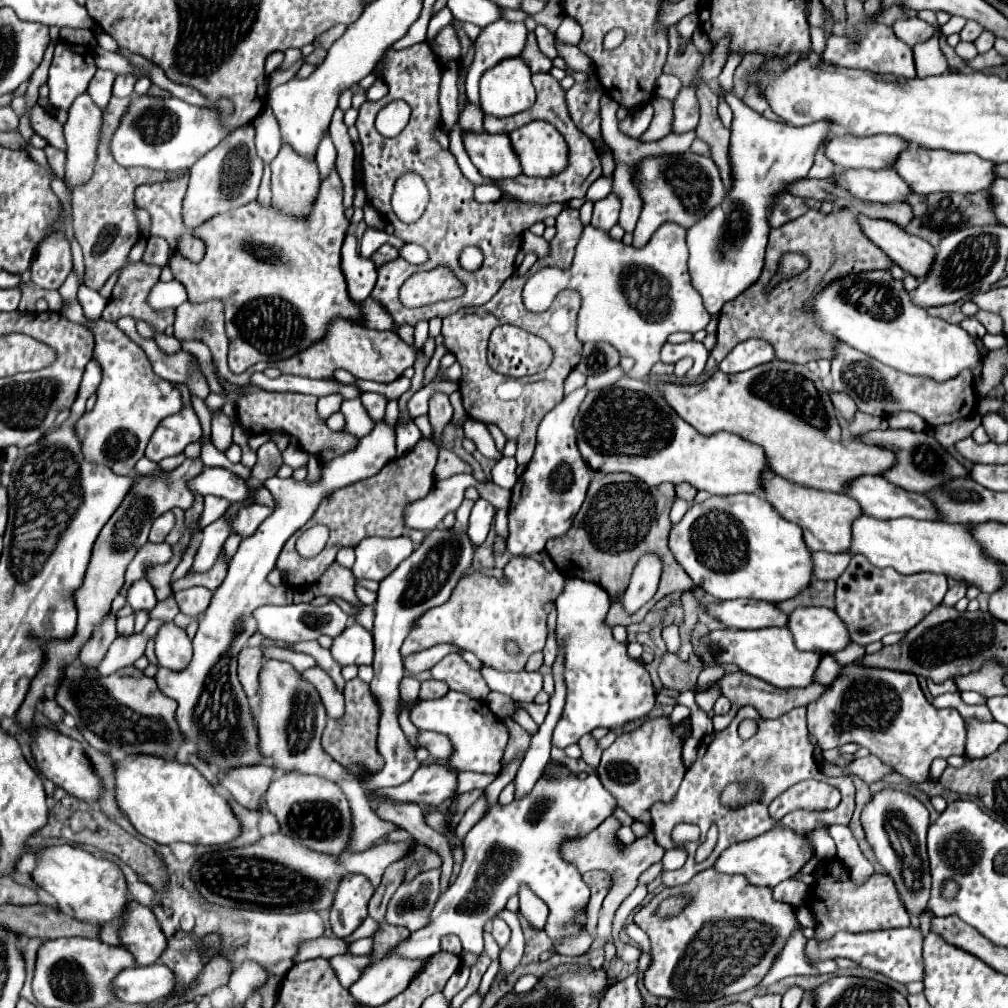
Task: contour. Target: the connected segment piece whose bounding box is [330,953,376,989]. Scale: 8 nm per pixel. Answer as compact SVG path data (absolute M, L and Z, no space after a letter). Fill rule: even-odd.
M344 953L344 955L336 955L330 959L330 967L336 973L340 985L344 985L346 989L360 979L360 975L364 973L366 967L370 967L372 963L376 963L376 959L372 955L352 955L352 953Z

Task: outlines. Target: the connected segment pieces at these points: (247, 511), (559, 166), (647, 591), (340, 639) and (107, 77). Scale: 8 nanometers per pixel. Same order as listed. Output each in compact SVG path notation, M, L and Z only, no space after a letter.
M252 504L250 507L242 507L232 521L232 531L240 533L242 537L248 537L256 531L256 527L272 513L270 507L260 504Z
M532 121L510 133L522 161L524 175L552 177L568 167L568 143L558 129L544 121Z
M644 555L638 561L638 565L636 565L636 569L632 573L632 579L628 583L628 589L626 589L624 597L622 597L624 609L628 613L638 611L646 601L650 601L654 597L660 575L662 575L662 557Z
M350 625L334 639L330 651L340 665L370 665L374 657L372 633L362 625Z
M98 69L96 75L92 77L90 85L88 85L88 93L92 97L92 101L104 109L104 105L108 105L108 99L112 97L112 85L114 85L116 75L108 69Z

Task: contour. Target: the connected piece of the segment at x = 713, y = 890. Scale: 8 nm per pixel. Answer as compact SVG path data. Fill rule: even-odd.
M706 869L692 877L690 883L680 885L680 887L666 887L662 893L658 893L650 903L646 903L636 915L634 923L644 929L652 941L652 965L644 973L644 987L654 995L654 997L666 997L666 999L680 999L688 1003L704 1003L704 1001L714 1001L720 997L736 995L740 991L756 987L762 977L768 973L772 967L774 959L782 953L786 941L790 935L800 927L796 919L796 909L788 903L774 901L772 889L770 887L758 887L752 885L744 875L726 875L716 869ZM674 895L684 895L688 897L688 905L672 915L672 917L660 917L658 915L658 905Z

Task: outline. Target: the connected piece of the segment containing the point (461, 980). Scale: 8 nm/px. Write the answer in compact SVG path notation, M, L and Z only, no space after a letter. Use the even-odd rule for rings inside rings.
M461 965L458 968L458 971L456 971L456 973L450 977L445 988L442 991L449 1004L451 1003L454 995L456 995L460 989L463 989L466 986L469 976L470 968L465 965Z

